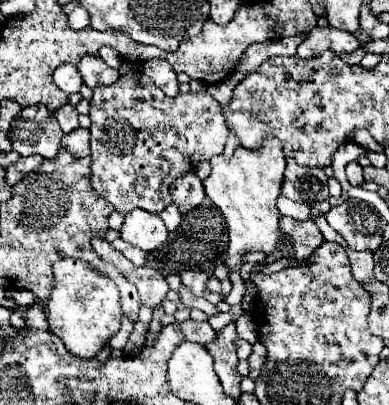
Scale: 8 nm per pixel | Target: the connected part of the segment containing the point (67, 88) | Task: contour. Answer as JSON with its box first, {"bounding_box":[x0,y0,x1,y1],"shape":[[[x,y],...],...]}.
{"bounding_box":[53,64,83,94],"shape":[[[63,64],[63,66],[59,66],[59,68],[53,72],[53,80],[55,80],[55,84],[57,84],[63,92],[67,92],[67,94],[79,92],[79,88],[81,88],[81,84],[83,84],[83,80],[79,78],[79,72],[75,70],[73,64]]]}

